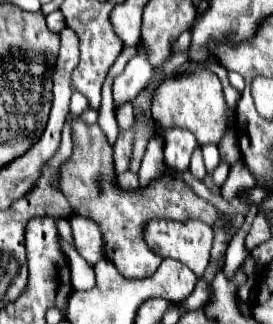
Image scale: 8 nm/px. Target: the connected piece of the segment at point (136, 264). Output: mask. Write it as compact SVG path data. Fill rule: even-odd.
M72 120L72 156L58 168L58 182L56 188L68 198L72 210L76 214L88 214L102 230L104 236L104 252L106 258L114 262L118 272L124 278L146 278L152 276L162 258L156 258L144 246L144 238L140 238L140 230L144 230L144 222L152 218L170 218L170 220L190 220L200 218L208 226L218 226L220 212L208 202L202 200L192 192L192 188L180 180L180 178L160 178L150 182L150 186L142 192L124 192L116 184L116 172L114 172L114 160L112 160L112 148L106 142L104 132L98 124L88 126L82 120Z

